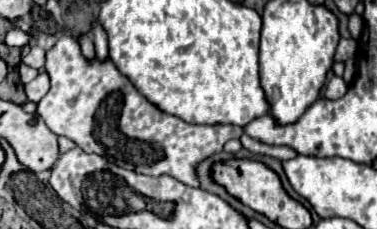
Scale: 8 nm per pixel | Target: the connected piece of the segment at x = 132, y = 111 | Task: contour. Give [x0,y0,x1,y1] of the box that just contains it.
[37,35,243,187]

